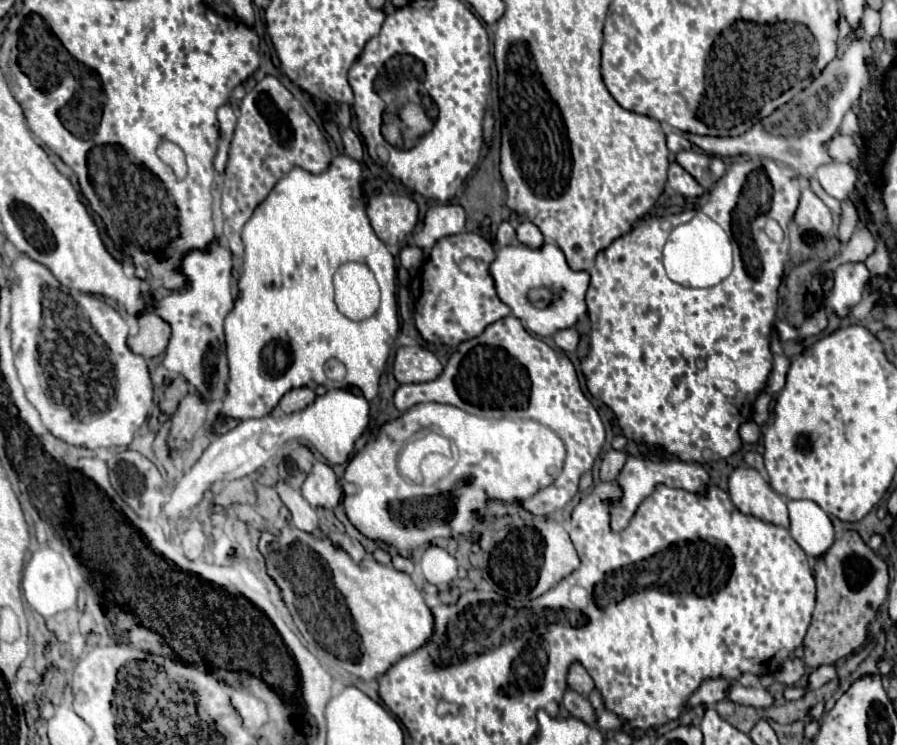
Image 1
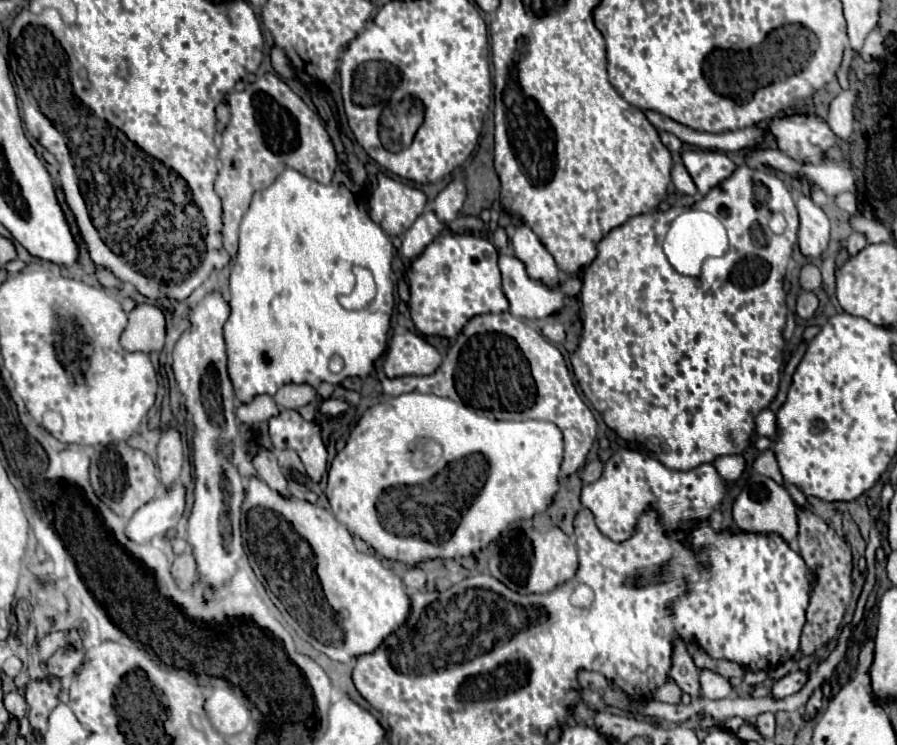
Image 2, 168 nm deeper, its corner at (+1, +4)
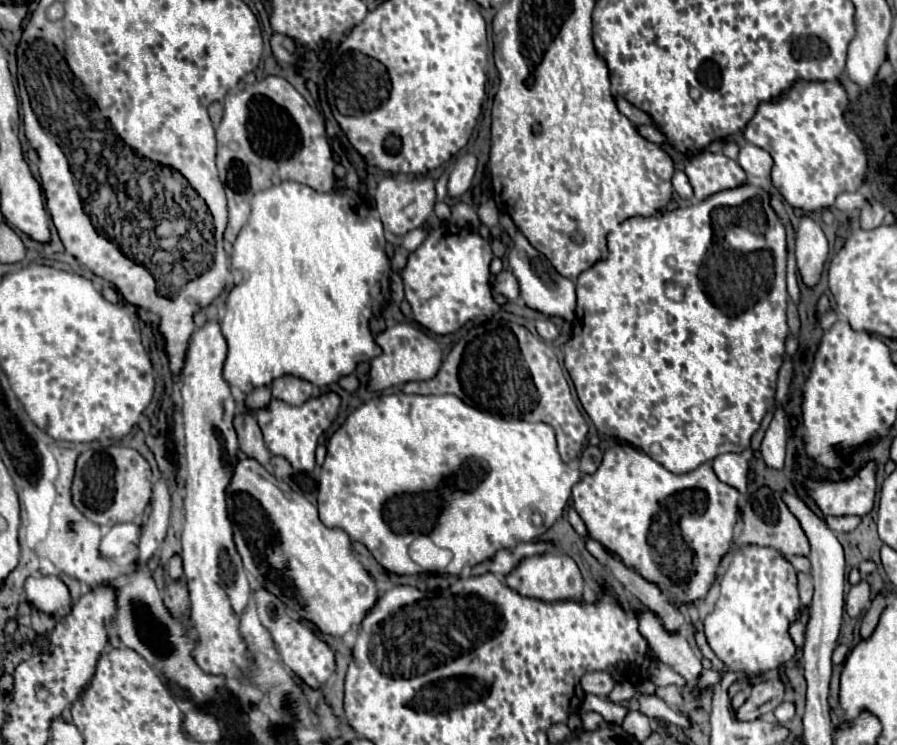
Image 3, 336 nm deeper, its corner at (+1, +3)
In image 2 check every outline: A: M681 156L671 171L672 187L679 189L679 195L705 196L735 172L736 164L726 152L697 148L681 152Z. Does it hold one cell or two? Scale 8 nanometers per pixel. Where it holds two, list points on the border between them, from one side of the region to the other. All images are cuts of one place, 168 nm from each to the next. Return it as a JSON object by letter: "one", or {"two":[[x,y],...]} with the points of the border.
{"A":{"two":[[680,161],[694,182],[699,196]]}}

